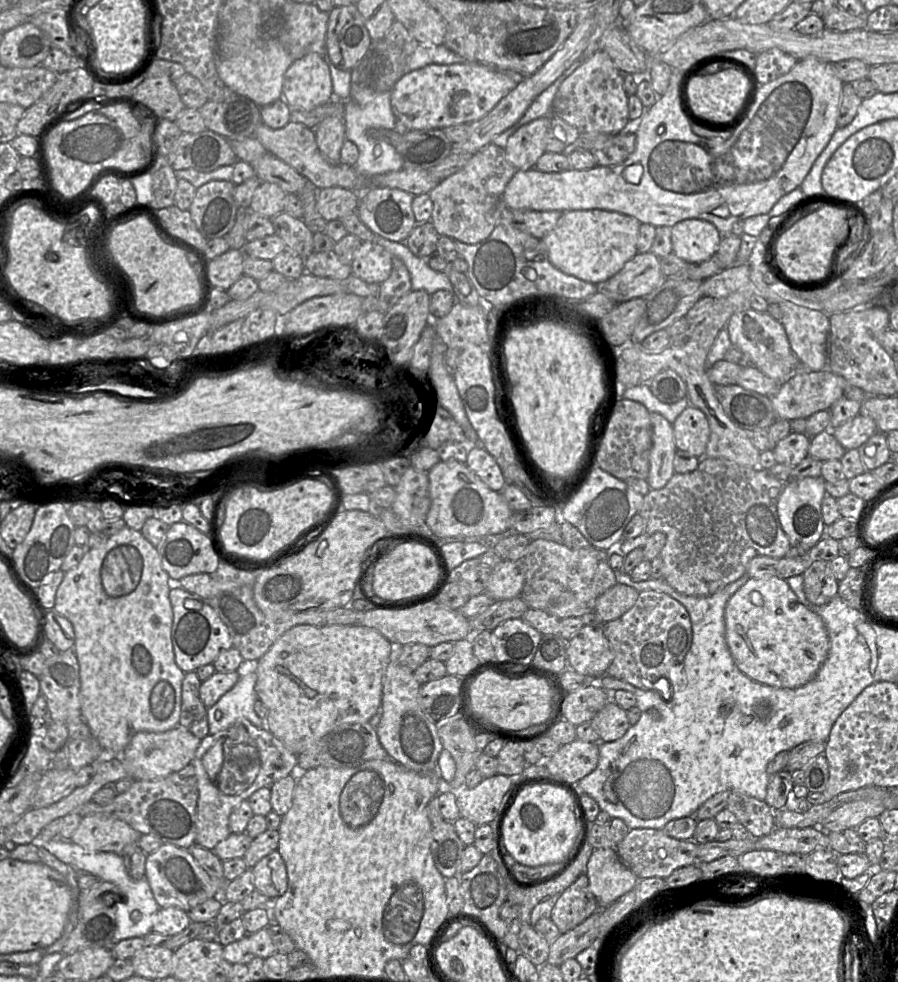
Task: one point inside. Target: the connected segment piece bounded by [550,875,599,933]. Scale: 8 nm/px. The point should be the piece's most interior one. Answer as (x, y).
(577, 903)

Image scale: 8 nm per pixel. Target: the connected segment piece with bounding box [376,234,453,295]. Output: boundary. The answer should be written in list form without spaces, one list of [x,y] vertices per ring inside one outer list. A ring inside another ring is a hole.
[[[376,234],[376,243],[384,247],[392,256],[405,264],[411,280],[412,290],[424,290],[432,295],[438,290],[453,292],[453,287],[444,272],[432,270],[427,259],[415,256],[405,242],[394,242]]]

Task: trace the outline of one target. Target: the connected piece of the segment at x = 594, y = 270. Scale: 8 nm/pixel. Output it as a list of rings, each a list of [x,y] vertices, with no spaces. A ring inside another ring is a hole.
[[[567,211],[542,243],[550,263],[558,270],[585,282],[599,284],[617,274],[638,253],[640,225],[637,219],[617,212]]]

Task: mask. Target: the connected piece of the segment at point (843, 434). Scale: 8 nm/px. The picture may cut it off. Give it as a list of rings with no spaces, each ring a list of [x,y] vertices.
[[[858,414],[832,429],[834,437],[846,450],[858,449],[877,432],[878,428],[875,421],[863,414]]]

